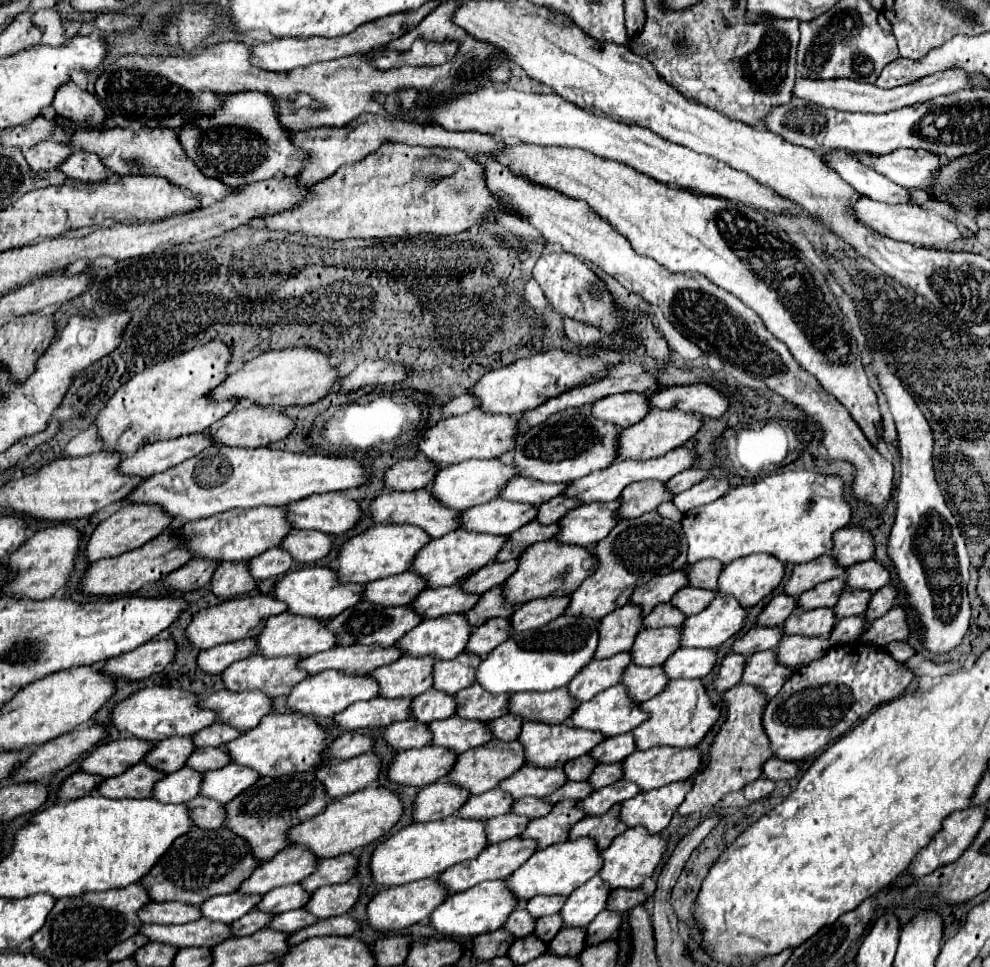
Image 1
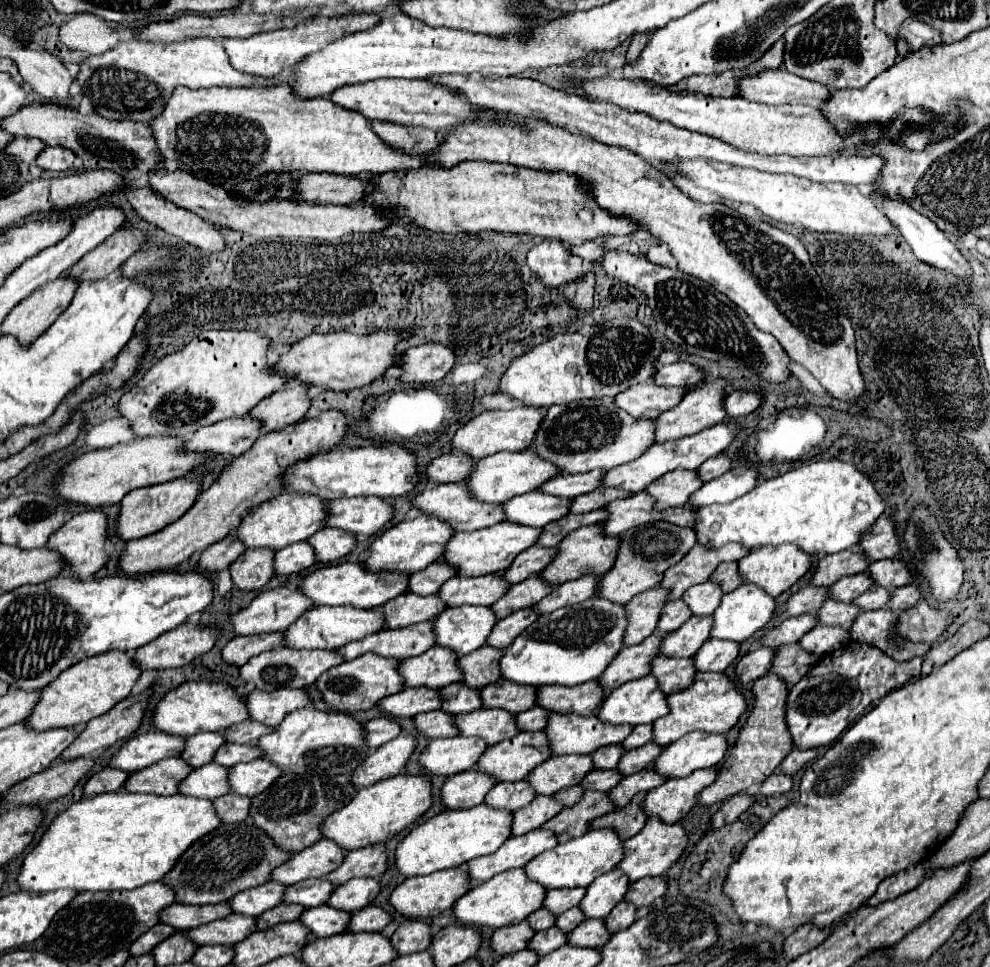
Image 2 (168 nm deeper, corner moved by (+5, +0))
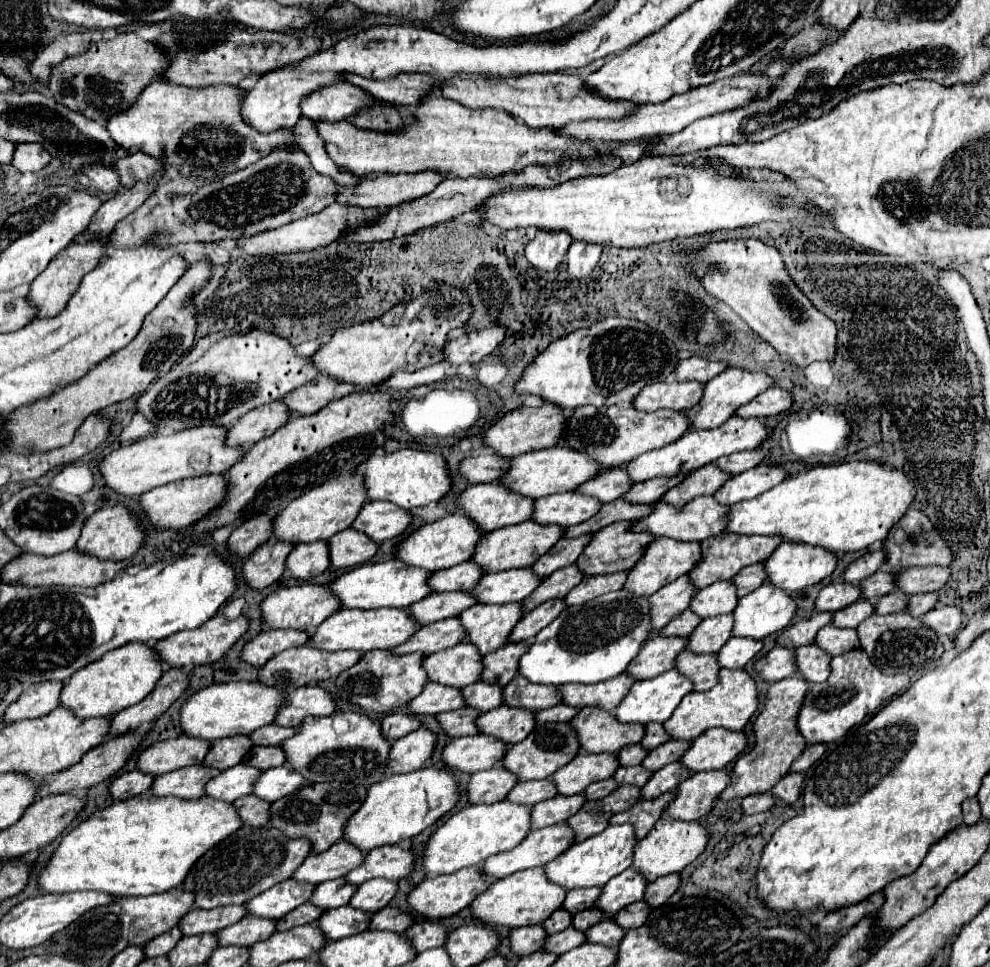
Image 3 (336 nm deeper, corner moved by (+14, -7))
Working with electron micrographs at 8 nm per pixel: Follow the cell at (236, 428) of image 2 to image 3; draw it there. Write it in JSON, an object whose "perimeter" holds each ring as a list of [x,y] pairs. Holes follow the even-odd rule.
{"perimeter":[[[282,401],[268,403],[266,407],[256,407],[246,413],[238,423],[226,427],[226,445],[228,447],[252,447],[260,439],[272,435],[278,427],[288,421],[288,411]]]}

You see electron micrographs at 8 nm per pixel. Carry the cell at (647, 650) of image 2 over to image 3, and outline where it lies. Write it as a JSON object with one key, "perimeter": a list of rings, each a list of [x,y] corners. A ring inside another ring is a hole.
{"perimeter":[[[654,635],[642,645],[640,653],[626,667],[624,675],[630,675],[630,679],[634,679],[634,681],[652,679],[652,677],[672,669],[674,657],[684,647],[686,647],[684,637],[660,637],[660,635]]]}

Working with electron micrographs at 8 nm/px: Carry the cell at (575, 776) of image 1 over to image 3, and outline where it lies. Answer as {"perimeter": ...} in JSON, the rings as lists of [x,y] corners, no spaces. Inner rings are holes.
{"perimeter":[[[628,745],[624,749],[620,749],[616,753],[616,761],[618,765],[622,767],[628,767],[628,765],[636,765],[638,761],[642,761],[642,755],[646,753],[646,749],[642,745]]]}

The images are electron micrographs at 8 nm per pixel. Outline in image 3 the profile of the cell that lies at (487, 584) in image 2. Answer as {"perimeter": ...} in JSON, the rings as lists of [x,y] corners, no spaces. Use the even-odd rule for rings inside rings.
{"perimeter":[[[510,569],[500,573],[484,575],[470,591],[468,595],[474,597],[478,603],[512,603],[522,601],[528,597],[542,577],[534,575],[532,569]]]}

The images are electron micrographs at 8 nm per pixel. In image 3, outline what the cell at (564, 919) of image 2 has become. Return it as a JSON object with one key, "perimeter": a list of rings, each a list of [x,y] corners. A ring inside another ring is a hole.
{"perimeter":[[[586,909],[586,911],[572,915],[572,927],[576,927],[578,931],[586,931],[588,927],[592,927],[594,923],[598,923],[602,919],[608,919],[608,917],[604,917],[598,909]]]}

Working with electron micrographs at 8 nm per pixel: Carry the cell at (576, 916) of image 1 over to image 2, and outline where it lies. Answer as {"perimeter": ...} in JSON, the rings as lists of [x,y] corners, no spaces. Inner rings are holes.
{"perimeter":[[[617,868],[599,876],[589,888],[585,898],[581,900],[579,908],[587,918],[605,918],[615,904],[619,904],[629,888],[631,880]]]}

